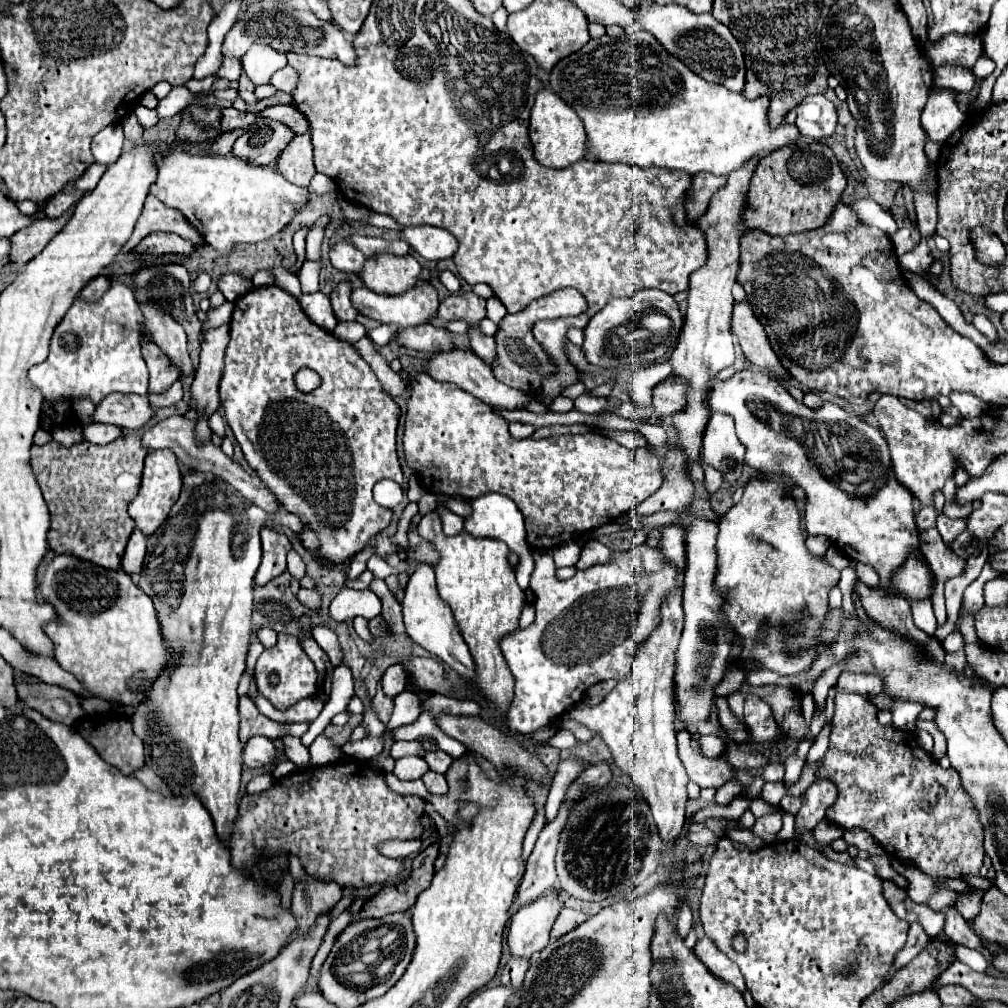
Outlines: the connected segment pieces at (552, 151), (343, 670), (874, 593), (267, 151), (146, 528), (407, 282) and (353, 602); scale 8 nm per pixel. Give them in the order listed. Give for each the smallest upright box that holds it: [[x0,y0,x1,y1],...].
[[530,88,586,168],[302,664,354,746],[854,580,944,662],[232,116,296,166],[130,450,182,534],[360,254,424,296],[330,588,382,622]]

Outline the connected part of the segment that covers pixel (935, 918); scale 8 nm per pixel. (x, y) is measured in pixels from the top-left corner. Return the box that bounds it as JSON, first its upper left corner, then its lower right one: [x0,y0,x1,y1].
[916,908,944,936]

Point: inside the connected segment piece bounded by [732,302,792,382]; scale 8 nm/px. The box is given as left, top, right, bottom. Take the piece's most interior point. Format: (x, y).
(750, 334)

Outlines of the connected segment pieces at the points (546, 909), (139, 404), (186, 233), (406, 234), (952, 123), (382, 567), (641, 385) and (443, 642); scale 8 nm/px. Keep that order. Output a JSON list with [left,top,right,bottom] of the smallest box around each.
[[508,888,564,958],[94,394,154,430],[122,194,204,252],[400,226,458,260],[922,89,966,142],[368,556,394,578],[626,362,670,408],[402,564,474,678]]

